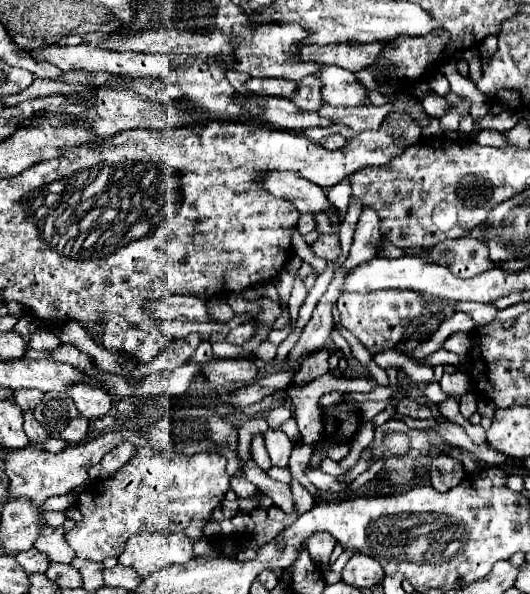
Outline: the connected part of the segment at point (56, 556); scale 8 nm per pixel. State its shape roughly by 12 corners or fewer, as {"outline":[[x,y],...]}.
{"outline":[[62,528],[38,536],[34,548],[52,562],[70,564],[74,550],[64,540]]}

